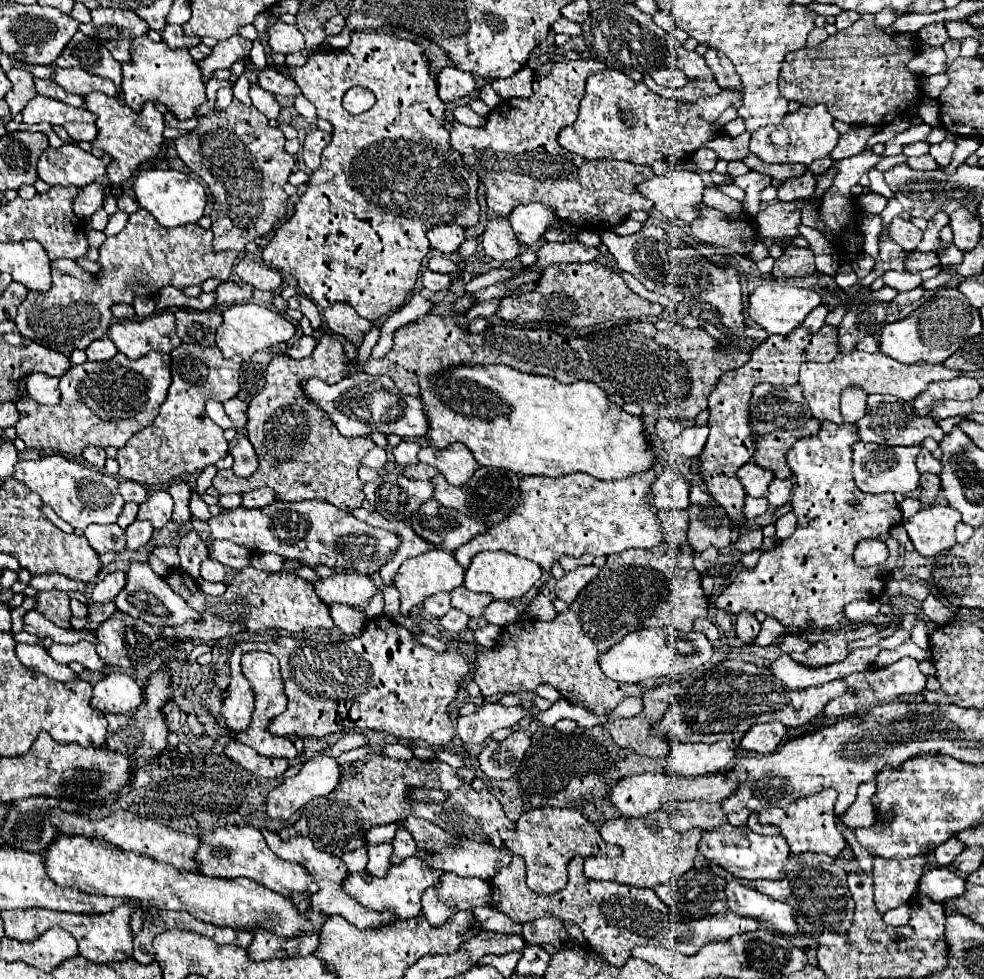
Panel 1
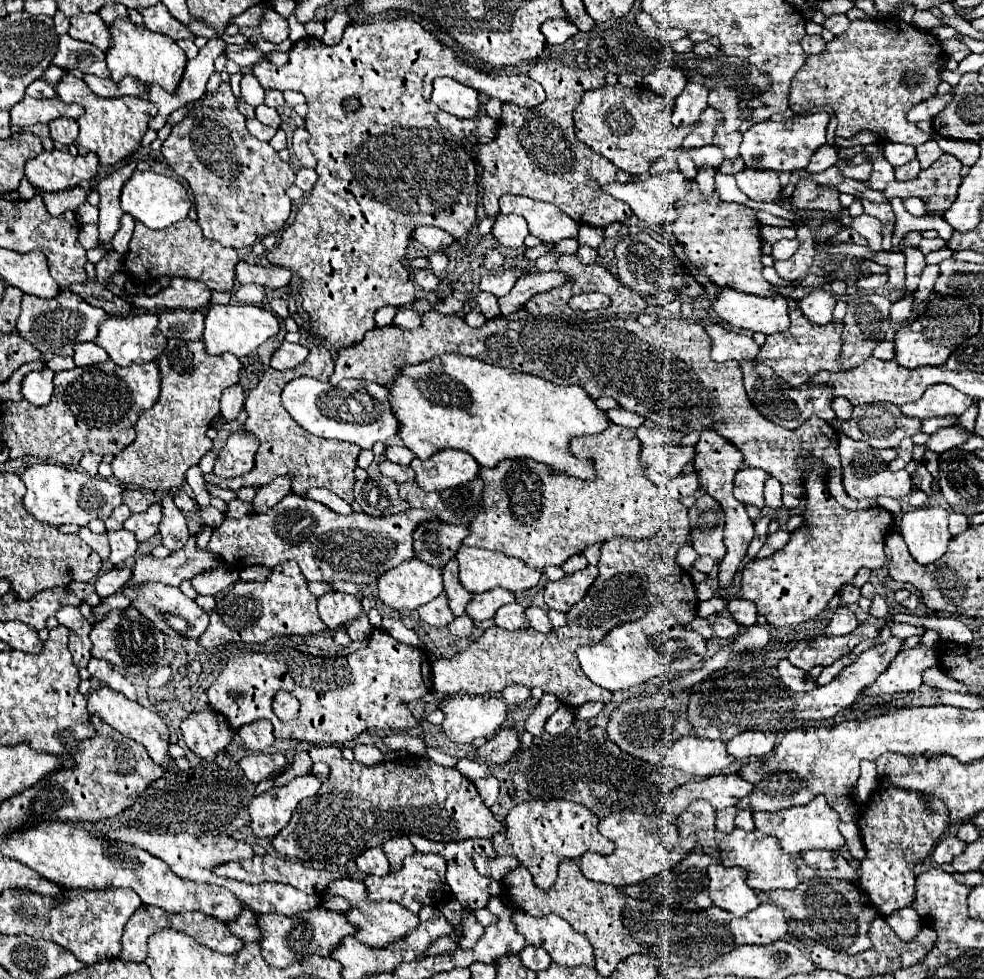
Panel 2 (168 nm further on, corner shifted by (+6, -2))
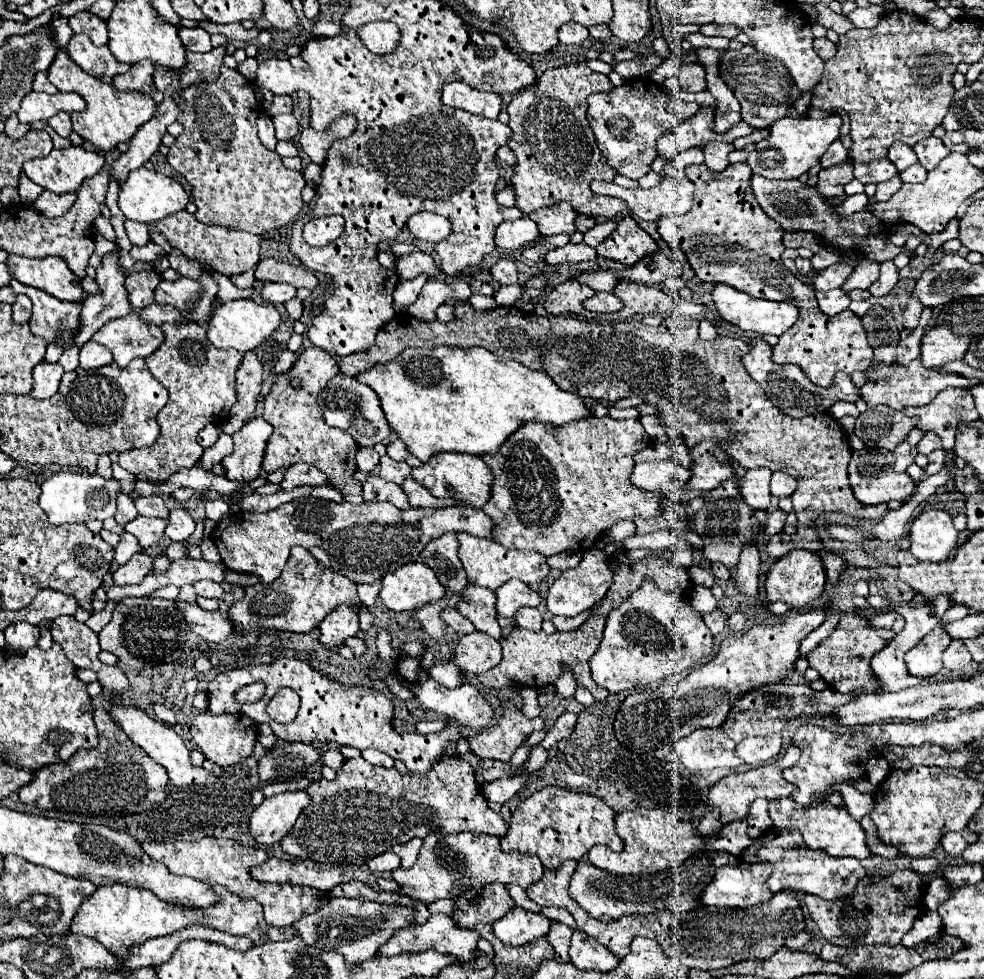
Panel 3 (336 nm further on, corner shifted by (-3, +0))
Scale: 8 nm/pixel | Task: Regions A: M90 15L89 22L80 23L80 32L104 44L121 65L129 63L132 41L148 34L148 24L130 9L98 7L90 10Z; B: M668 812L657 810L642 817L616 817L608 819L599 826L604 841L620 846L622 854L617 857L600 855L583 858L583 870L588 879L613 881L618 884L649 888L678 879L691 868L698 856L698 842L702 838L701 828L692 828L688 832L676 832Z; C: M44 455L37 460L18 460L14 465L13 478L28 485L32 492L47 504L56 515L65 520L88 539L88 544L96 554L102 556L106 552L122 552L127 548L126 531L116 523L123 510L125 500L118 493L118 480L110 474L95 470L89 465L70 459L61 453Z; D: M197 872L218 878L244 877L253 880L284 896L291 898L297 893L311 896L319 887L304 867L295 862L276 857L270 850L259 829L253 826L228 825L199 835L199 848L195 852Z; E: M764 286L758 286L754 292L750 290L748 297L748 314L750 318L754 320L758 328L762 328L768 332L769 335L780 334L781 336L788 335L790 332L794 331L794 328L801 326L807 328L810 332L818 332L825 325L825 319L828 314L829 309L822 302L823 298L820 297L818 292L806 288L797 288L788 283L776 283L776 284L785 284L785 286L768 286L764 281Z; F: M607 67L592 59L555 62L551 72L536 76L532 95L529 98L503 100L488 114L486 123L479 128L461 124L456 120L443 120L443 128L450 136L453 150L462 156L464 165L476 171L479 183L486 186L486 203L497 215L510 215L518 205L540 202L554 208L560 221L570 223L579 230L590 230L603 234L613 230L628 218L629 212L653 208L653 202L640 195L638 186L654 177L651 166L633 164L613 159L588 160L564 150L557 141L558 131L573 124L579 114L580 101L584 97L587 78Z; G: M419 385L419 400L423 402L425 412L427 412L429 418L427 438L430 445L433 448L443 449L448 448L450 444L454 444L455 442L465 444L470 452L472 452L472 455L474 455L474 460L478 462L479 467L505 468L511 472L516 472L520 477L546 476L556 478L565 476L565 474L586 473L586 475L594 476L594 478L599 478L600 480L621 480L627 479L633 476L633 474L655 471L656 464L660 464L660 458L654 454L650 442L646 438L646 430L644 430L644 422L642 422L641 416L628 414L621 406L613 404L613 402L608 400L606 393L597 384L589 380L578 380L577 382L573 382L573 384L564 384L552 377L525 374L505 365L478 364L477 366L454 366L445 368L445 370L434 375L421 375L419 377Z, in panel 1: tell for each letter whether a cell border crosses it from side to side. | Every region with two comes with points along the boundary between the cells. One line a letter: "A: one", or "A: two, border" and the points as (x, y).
A: one
B: one
C: two, border (115, 523), (92, 523), (84, 531)
D: one
E: two, border (823, 303), (815, 307), (803, 319), (801, 324)
F: one
G: one

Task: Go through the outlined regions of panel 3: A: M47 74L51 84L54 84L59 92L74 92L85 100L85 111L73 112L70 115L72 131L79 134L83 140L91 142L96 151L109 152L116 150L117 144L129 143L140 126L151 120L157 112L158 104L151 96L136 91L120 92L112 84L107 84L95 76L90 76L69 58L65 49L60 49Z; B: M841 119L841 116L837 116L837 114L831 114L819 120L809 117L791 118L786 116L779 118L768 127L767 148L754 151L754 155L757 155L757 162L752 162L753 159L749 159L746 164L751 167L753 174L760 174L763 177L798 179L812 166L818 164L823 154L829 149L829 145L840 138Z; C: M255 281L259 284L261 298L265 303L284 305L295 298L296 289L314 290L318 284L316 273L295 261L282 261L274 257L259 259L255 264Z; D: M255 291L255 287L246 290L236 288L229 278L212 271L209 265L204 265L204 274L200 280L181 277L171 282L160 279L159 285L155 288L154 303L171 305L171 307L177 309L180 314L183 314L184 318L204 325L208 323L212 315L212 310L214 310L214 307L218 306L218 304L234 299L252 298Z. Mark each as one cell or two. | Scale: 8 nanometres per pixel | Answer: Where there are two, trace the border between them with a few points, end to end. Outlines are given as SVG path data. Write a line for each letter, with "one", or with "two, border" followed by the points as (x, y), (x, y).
A: one
B: one
C: two, border (260, 285), (267, 281), (279, 281), (288, 283), (296, 288)
D: two, border (212, 271), (210, 274), (217, 285), (215, 299), (212, 303), (213, 307)

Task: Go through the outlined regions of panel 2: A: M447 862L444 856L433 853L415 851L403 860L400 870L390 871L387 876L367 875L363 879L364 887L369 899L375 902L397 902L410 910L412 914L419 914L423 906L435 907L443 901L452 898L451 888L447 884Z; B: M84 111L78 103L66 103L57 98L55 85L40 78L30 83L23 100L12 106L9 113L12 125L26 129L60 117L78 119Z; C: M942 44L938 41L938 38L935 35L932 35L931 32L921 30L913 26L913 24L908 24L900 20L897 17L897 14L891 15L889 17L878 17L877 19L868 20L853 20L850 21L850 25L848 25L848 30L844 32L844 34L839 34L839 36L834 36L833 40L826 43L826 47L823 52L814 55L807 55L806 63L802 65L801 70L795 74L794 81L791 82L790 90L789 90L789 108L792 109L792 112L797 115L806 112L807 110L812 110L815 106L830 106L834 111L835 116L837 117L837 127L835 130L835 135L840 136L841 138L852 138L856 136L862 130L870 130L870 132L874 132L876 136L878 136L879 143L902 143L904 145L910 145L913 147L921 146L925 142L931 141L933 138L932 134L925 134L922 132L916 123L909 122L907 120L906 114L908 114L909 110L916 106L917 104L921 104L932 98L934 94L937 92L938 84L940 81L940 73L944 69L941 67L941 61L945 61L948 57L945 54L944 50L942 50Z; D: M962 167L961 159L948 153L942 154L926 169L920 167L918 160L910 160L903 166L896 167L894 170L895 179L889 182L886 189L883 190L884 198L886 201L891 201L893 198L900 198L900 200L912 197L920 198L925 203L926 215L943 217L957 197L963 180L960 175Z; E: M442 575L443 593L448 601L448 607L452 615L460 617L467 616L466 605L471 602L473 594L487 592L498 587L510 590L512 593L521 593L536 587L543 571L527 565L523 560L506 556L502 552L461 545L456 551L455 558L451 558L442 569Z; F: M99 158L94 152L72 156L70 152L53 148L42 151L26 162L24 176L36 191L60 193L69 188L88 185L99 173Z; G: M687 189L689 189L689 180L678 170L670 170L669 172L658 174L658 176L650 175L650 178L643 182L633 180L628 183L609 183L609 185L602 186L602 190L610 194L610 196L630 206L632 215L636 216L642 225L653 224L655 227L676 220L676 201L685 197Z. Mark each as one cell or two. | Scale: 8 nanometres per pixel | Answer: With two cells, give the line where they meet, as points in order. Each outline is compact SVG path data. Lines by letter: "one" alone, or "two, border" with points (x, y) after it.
A: one
B: two, border (25, 95), (35, 98), (56, 98)
C: one
D: two, border (923, 169), (915, 177), (906, 181), (894, 179)
E: two, border (455, 557), (459, 581), (473, 593)
F: one
G: one

